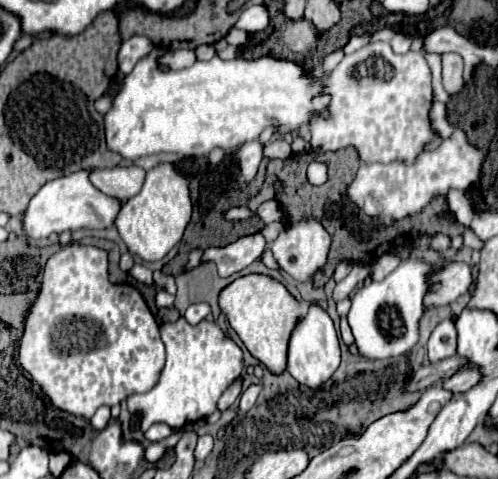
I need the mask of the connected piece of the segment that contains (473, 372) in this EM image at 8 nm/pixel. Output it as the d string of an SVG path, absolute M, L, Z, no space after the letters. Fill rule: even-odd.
M464 367L454 377L450 377L448 381L444 381L442 385L448 391L452 391L452 393L460 393L460 391L468 391L470 387L478 385L480 381L482 381L482 373L476 367Z

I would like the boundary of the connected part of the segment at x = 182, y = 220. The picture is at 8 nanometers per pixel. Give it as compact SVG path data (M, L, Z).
M164 163L156 169L150 169L142 191L122 205L122 211L116 219L116 229L132 255L138 255L144 261L158 261L180 243L190 215L192 201L188 180L173 165Z

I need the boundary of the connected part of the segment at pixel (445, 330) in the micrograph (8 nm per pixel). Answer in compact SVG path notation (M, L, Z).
M444 319L436 325L428 339L428 359L432 363L456 355L456 327L452 319Z

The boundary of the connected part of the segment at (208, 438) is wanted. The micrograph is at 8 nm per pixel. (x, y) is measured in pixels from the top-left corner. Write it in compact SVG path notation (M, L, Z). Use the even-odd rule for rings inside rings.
M200 435L200 437L198 437L198 445L196 445L196 451L194 451L196 461L204 461L204 459L210 455L212 443L214 443L212 435Z

